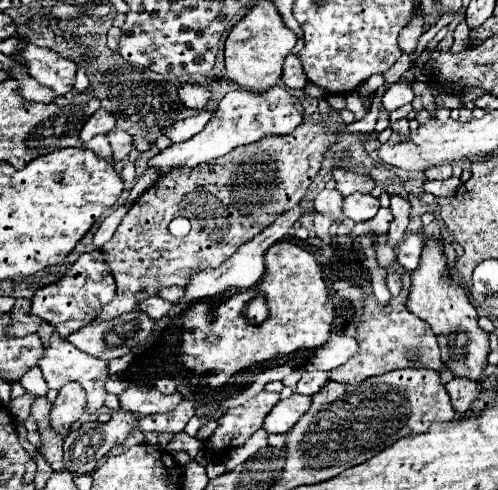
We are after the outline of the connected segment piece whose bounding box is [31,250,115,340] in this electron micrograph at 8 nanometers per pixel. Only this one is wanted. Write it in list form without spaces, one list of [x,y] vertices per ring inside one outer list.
[[[99,250],[81,254],[79,260],[71,266],[71,270],[59,280],[53,282],[45,288],[39,288],[33,296],[33,306],[31,312],[51,326],[55,326],[57,334],[65,340],[69,334],[81,330],[89,320],[93,320],[105,304],[109,304],[115,296],[115,286],[113,286],[113,276],[109,268],[105,266],[105,260]]]

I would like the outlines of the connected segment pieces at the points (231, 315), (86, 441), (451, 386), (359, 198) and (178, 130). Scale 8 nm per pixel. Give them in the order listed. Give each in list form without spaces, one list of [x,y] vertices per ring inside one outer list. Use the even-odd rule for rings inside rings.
[[[277,242],[265,254],[265,276],[253,290],[249,288],[249,290],[241,290],[241,292],[233,294],[229,300],[215,306],[215,310],[211,310],[209,304],[205,304],[205,302],[195,302],[195,304],[191,304],[191,308],[187,308],[187,312],[183,316],[181,360],[195,374],[227,374],[227,378],[229,378],[231,374],[241,372],[241,370],[253,366],[255,362],[271,360],[275,356],[287,356],[301,348],[307,348],[307,350],[321,348],[325,344],[325,340],[329,340],[332,324],[333,304],[329,300],[327,284],[325,284],[321,266],[315,260],[315,256],[309,254],[307,250],[299,248],[297,244]],[[257,294],[261,294],[267,300],[269,318],[265,320],[265,324],[253,326],[245,318],[245,310],[247,310],[249,300],[253,300]]]
[[[123,408],[115,410],[111,414],[111,420],[105,424],[99,422],[85,422],[81,426],[75,426],[73,432],[69,432],[69,436],[65,438],[63,444],[63,458],[65,458],[65,468],[69,472],[77,472],[77,474],[85,474],[85,472],[93,472],[95,464],[101,456],[105,456],[113,446],[121,444],[129,432],[135,428],[135,424],[139,422],[141,416],[137,416],[135,412],[125,412]]]
[[[453,378],[451,382],[447,382],[445,388],[449,392],[449,398],[451,398],[453,408],[459,414],[463,414],[471,406],[471,402],[477,398],[477,394],[481,390],[479,382],[473,382],[469,378]]]
[[[355,192],[351,196],[345,196],[345,200],[343,200],[345,216],[355,222],[363,222],[363,220],[373,218],[377,214],[377,210],[379,210],[379,200],[371,194]]]
[[[201,110],[201,112],[199,112],[197,116],[193,116],[193,118],[175,122],[175,124],[167,130],[167,136],[169,136],[173,142],[183,142],[183,140],[195,136],[197,132],[201,132],[211,118],[213,118],[213,112],[211,112],[211,110]]]

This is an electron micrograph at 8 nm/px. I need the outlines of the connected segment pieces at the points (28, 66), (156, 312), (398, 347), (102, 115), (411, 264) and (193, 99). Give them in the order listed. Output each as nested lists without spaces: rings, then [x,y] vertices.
[[[27,44],[19,56],[21,60],[17,60],[17,64],[21,64],[39,84],[53,88],[53,92],[59,96],[73,88],[77,72],[77,64],[73,60],[67,60],[57,52],[39,48],[35,44]]]
[[[151,296],[151,298],[147,298],[147,300],[143,300],[139,304],[139,310],[147,312],[149,316],[153,316],[153,320],[159,320],[161,316],[165,316],[169,312],[171,306],[173,306],[173,302],[163,300],[161,296]]]
[[[409,274],[403,278],[403,290],[397,298],[391,298],[387,306],[379,306],[375,296],[369,294],[363,304],[363,316],[361,324],[357,328],[357,340],[359,340],[359,352],[349,358],[341,368],[335,368],[329,372],[329,378],[335,382],[347,382],[347,384],[359,384],[365,378],[379,376],[397,368],[431,368],[441,370],[445,364],[441,362],[437,338],[429,324],[425,324],[421,318],[411,314],[405,308],[405,300],[409,294]]]
[[[99,108],[99,110],[87,120],[87,124],[83,126],[83,130],[81,130],[81,140],[83,140],[83,142],[89,142],[93,136],[97,136],[97,134],[107,134],[107,132],[111,132],[113,128],[115,128],[115,116],[109,114],[105,108]]]
[[[411,234],[403,240],[403,244],[397,248],[397,262],[403,264],[407,270],[415,270],[421,262],[421,252],[423,252],[423,234]]]
[[[183,84],[179,88],[179,98],[187,108],[201,110],[201,108],[205,108],[205,104],[209,100],[209,92],[199,84]]]

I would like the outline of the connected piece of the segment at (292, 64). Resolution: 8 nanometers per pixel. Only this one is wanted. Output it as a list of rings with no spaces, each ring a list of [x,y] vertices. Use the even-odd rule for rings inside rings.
[[[289,54],[285,58],[285,66],[283,66],[283,84],[289,88],[305,88],[307,84],[307,76],[305,70],[301,66],[301,60],[297,54]]]

